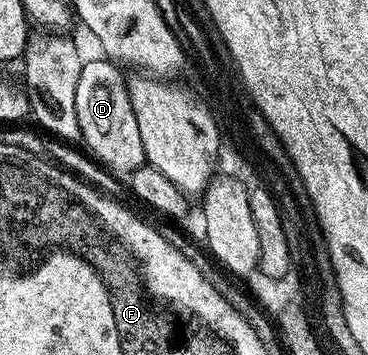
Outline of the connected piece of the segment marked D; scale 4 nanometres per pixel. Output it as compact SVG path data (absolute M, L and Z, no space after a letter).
M107 58L99 59L85 59L82 74L78 74L78 126L84 135L83 143L88 144L87 151L99 163L101 160L106 167L127 174L145 163L142 134L138 134L138 118L134 118L125 77L120 77L121 69Z

